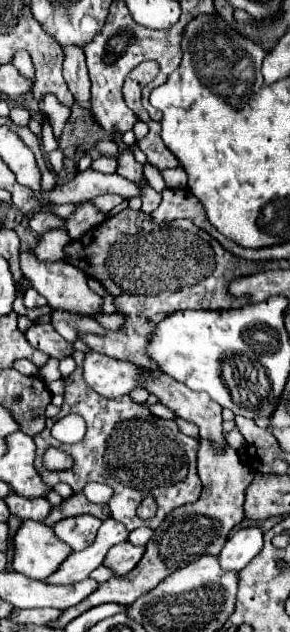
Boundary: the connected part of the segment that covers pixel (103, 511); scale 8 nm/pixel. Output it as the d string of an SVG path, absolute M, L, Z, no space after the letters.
M74 493L72 497L64 499L58 507L52 507L52 513L48 519L44 519L46 525L54 525L56 521L64 519L64 517L70 517L70 515L82 515L82 513L92 513L92 515L98 515L98 517L108 517L108 507L106 505L94 505L90 503L84 493Z

